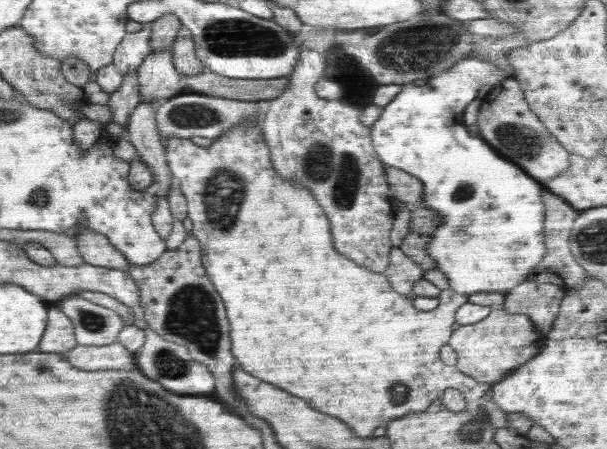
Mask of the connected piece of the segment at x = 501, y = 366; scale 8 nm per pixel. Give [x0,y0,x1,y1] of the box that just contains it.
[448,307,545,384]

